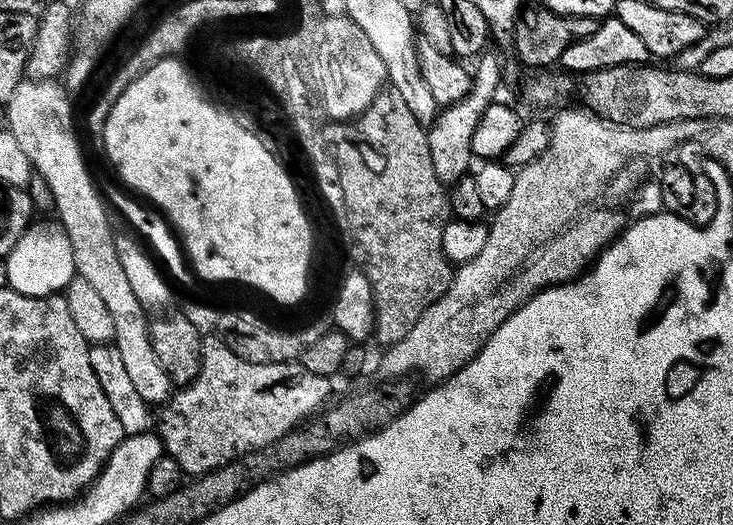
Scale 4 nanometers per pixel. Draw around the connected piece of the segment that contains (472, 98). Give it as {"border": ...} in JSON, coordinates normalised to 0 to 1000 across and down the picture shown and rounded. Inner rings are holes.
{"border":[[[671,95],[662,97],[648,116],[648,122],[649,130],[647,128],[644,137],[644,170],[636,179],[636,187],[602,204],[595,227],[583,246],[587,301],[592,309],[592,331],[607,354],[615,354],[640,333],[647,312],[644,293],[647,248],[652,242],[658,217],[663,217],[663,210],[678,189],[677,173],[682,168],[682,114],[671,101]]]}

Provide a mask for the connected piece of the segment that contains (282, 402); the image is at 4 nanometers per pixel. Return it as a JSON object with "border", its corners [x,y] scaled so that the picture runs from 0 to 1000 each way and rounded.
{"border":[[[280,638],[273,651],[273,703],[265,728],[241,737],[233,756],[224,764],[210,815],[224,846],[226,867],[243,880],[252,909],[266,910],[306,884],[315,884],[329,869],[352,861],[357,850],[368,850],[368,842],[385,834],[400,815],[416,806],[422,794],[443,775],[442,760],[447,754],[447,731],[449,718],[423,712],[423,705],[413,701],[408,690],[336,690],[325,682],[319,667],[308,661],[299,640]]]}

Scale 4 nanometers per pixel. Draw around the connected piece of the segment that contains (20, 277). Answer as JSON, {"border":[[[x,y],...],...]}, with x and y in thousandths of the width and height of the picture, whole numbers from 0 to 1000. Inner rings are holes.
{"border":[[[74,419],[41,427],[7,488],[5,501],[10,507],[10,547],[38,566],[78,562],[93,547],[104,520],[94,448]]]}

